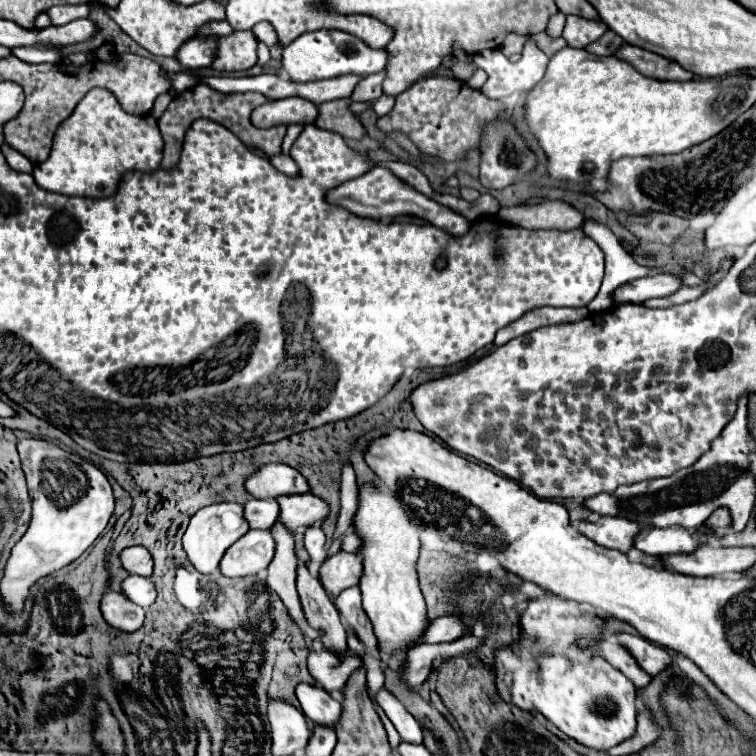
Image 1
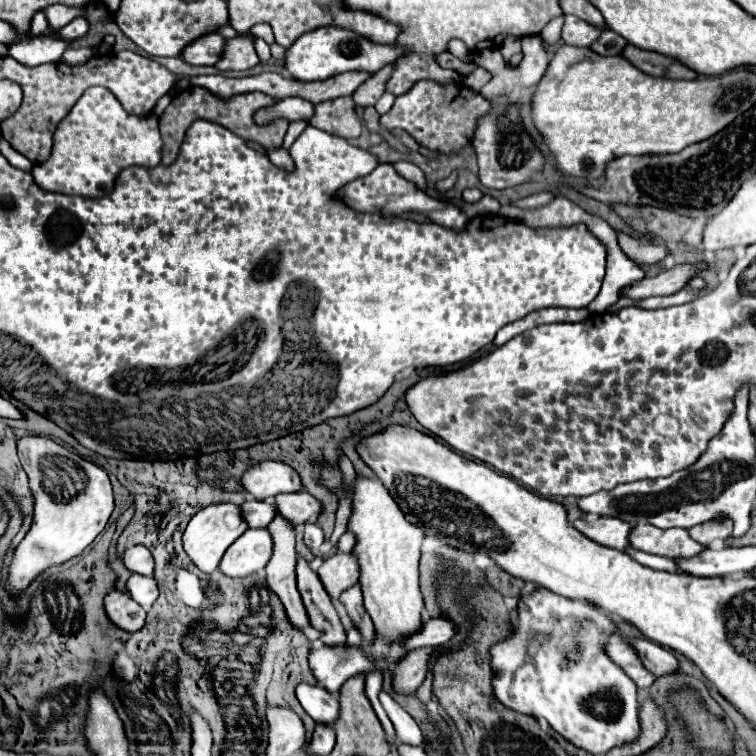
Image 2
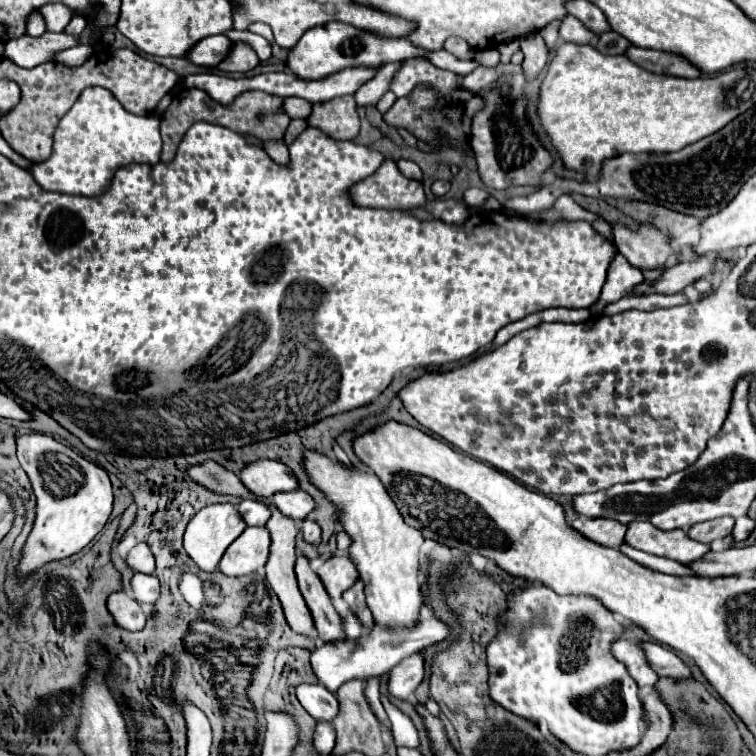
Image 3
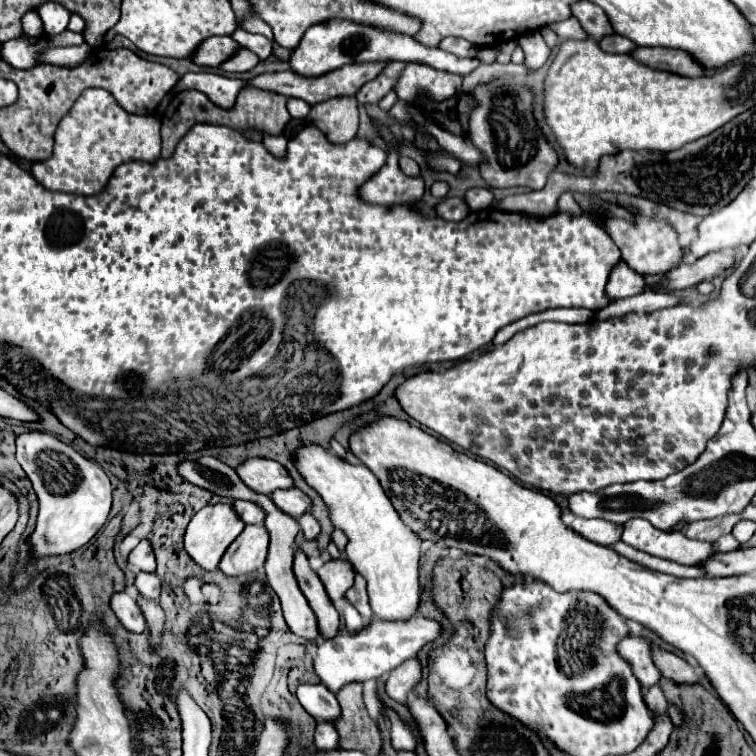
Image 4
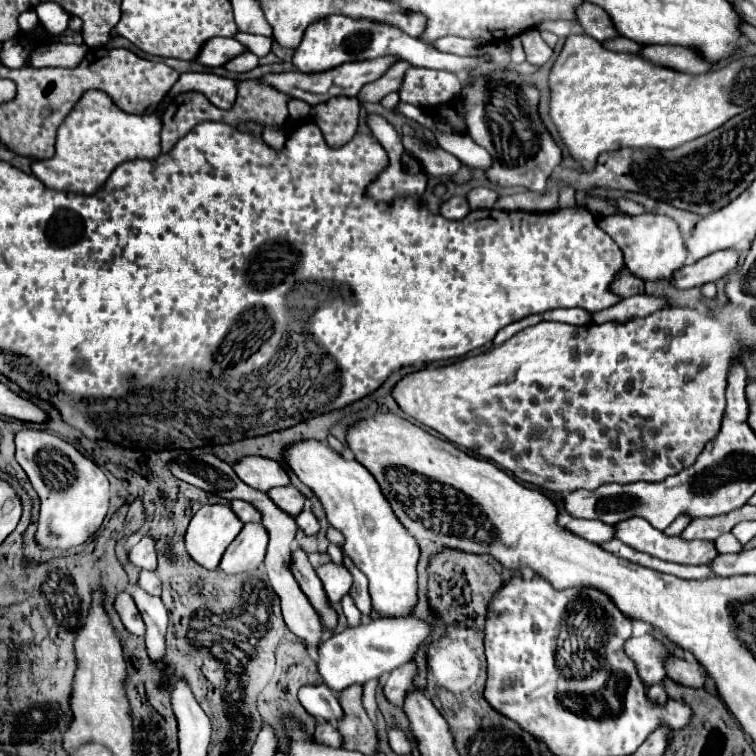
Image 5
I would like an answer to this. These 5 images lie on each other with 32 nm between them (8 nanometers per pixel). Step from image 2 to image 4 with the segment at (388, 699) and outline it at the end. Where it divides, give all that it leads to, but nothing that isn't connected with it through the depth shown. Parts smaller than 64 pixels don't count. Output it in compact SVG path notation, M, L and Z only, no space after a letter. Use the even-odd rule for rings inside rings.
M388 712L390 716L390 722L392 722L392 728L390 728L390 740L392 740L392 746L396 752L400 750L414 750L418 740L416 740L416 732L412 726L404 724L394 712Z

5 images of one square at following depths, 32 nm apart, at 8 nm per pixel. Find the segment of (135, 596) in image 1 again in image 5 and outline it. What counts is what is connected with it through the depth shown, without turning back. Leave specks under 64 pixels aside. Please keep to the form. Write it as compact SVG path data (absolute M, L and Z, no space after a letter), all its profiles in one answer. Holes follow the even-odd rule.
M142 570L142 572L140 572L140 578L138 578L138 584L140 584L144 590L152 592L154 596L160 596L160 578L158 578L156 572Z

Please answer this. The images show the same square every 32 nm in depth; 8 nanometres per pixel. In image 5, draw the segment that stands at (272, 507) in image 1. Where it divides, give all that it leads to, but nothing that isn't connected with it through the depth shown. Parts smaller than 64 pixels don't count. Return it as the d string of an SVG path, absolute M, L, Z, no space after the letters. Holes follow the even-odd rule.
M230 500L230 508L242 522L260 522L260 512L250 508L250 504L244 500Z

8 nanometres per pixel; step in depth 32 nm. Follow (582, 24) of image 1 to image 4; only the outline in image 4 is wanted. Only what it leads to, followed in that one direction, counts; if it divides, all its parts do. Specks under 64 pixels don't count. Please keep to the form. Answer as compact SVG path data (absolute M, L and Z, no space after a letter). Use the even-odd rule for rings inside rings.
M568 18L562 22L550 22L546 26L550 30L554 30L558 34L558 38L562 38L562 40L568 40L570 36L588 36L588 34L584 34L584 30L580 28L580 22L576 18Z

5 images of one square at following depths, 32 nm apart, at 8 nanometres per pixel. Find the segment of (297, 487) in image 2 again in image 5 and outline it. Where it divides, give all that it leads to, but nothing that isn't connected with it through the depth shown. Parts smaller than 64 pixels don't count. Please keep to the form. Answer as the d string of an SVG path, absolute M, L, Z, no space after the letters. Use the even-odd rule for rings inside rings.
M244 456L232 468L242 482L246 482L248 486L252 486L260 492L266 492L268 488L290 484L288 474L280 468L280 464L276 460L270 460L270 458Z

